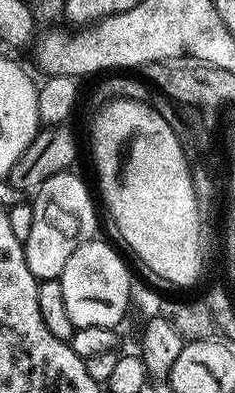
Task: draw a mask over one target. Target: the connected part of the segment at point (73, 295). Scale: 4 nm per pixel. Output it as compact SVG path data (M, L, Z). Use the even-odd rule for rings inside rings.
M95 239L86 241L80 247L76 247L72 259L64 266L60 278L64 287L64 307L68 307L68 319L72 319L75 329L80 327L108 327L114 329L126 317L126 309L129 308L129 285L132 280L132 273L126 270L122 257L106 241Z

